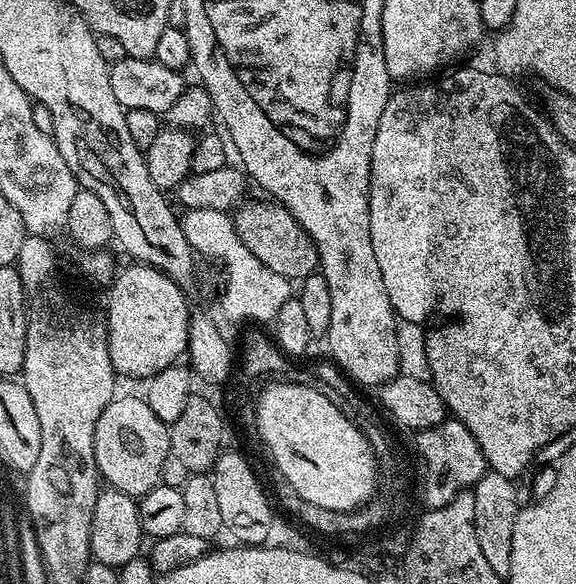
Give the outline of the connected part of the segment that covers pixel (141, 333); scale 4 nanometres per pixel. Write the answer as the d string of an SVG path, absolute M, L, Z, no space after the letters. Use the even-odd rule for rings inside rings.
M138 262L131 266L124 272L121 270L110 284L112 296L108 299L106 315L109 355L117 376L129 375L147 381L187 352L190 306L180 286L157 267Z

